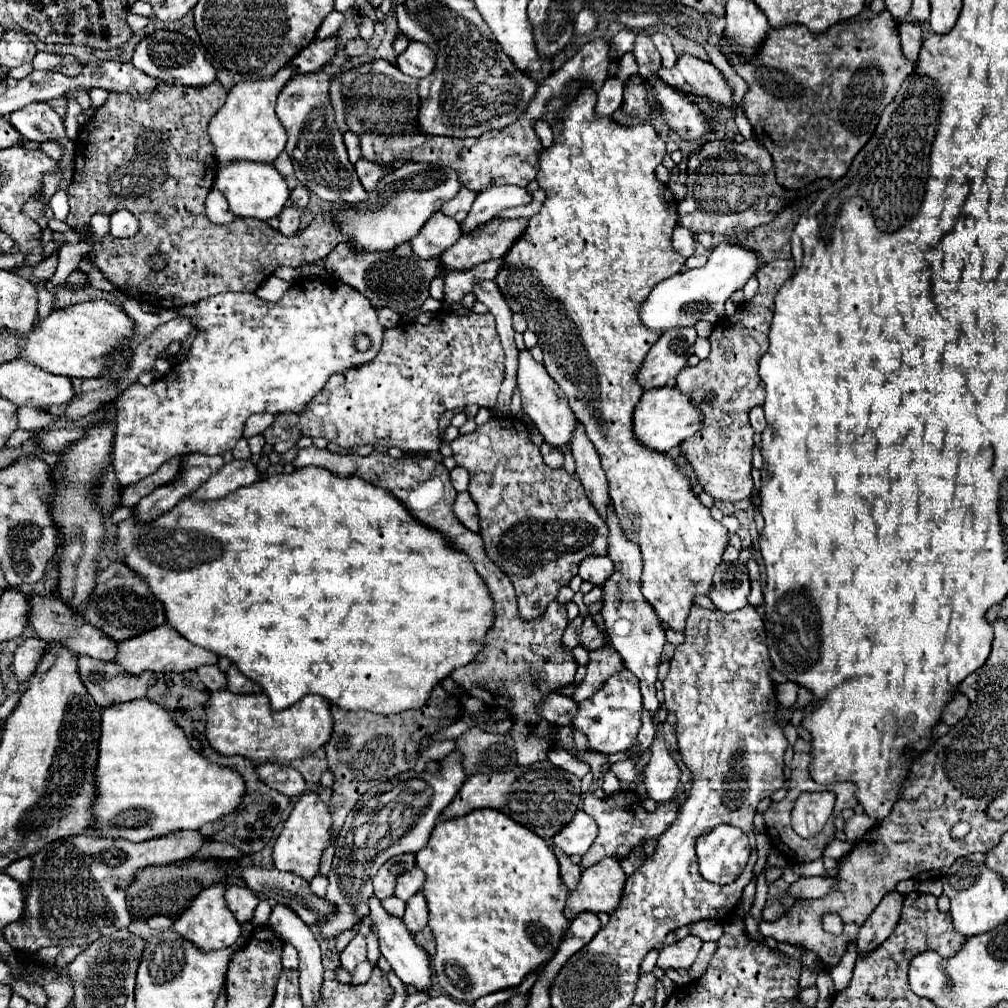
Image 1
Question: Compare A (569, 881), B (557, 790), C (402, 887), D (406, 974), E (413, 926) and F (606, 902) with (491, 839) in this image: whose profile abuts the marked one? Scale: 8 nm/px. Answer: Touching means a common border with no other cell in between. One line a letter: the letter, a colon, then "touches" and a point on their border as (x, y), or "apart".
A: touches (559, 871)
B: touches (507, 816)
C: touches (424, 875)
D: touches (430, 963)
E: touches (426, 907)
F: touches (564, 908)

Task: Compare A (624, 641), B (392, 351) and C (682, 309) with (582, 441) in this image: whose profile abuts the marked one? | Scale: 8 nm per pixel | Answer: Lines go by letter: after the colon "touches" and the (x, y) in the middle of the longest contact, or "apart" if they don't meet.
A: touches (606, 510)
B: apart
C: apart

